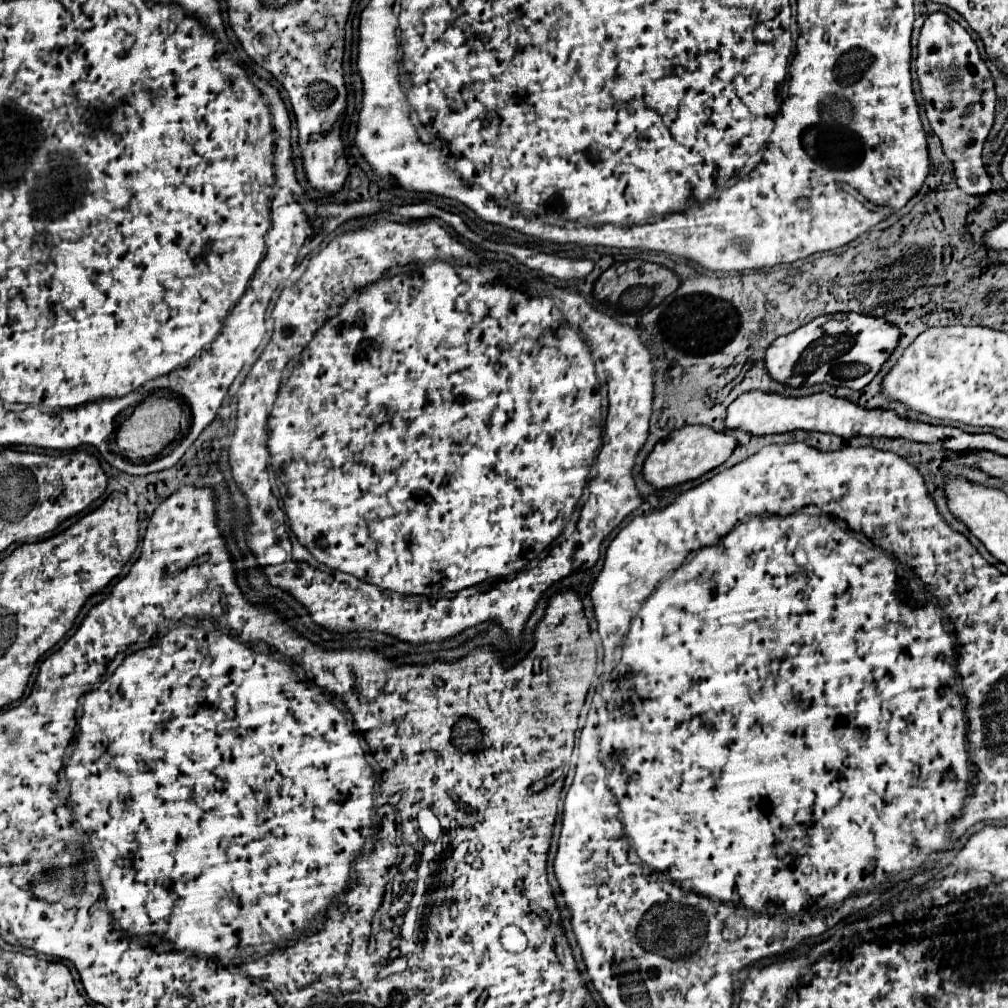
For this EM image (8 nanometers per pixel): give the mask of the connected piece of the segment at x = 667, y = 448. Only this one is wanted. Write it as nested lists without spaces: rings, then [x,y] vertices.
[[[690,425],[684,429],[672,431],[664,441],[656,443],[654,451],[648,455],[644,463],[644,479],[658,489],[700,479],[704,473],[722,465],[732,455],[736,445],[738,445],[736,437],[706,425]]]

